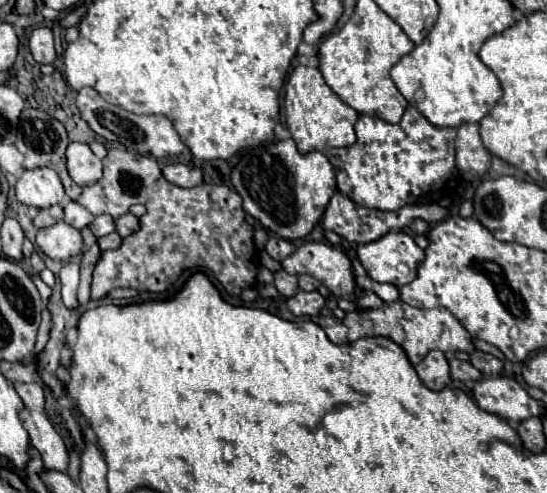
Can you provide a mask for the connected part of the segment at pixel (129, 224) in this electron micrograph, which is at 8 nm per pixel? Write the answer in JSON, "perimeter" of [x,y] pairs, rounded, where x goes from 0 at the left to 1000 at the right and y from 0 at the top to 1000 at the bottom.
{"perimeter":[[[227,434],[212,446],[212,471],[230,483],[238,475],[245,475],[249,467],[256,467],[256,446],[245,434]]]}

